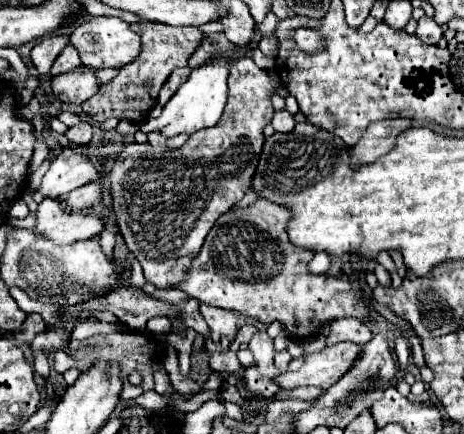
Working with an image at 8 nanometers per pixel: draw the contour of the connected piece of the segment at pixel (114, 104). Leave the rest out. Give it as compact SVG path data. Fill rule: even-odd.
M149 20L139 22L139 26L141 26L139 56L133 62L125 64L111 82L101 84L95 96L83 102L83 112L89 114L97 122L103 122L111 116L117 116L121 120L131 120L137 124L145 122L149 118L149 110L157 104L157 94L163 82L169 78L171 70L187 66L189 58L193 56L193 52L199 48L199 44L205 38L199 26L179 28L179 26L171 26L163 22L149 22Z

